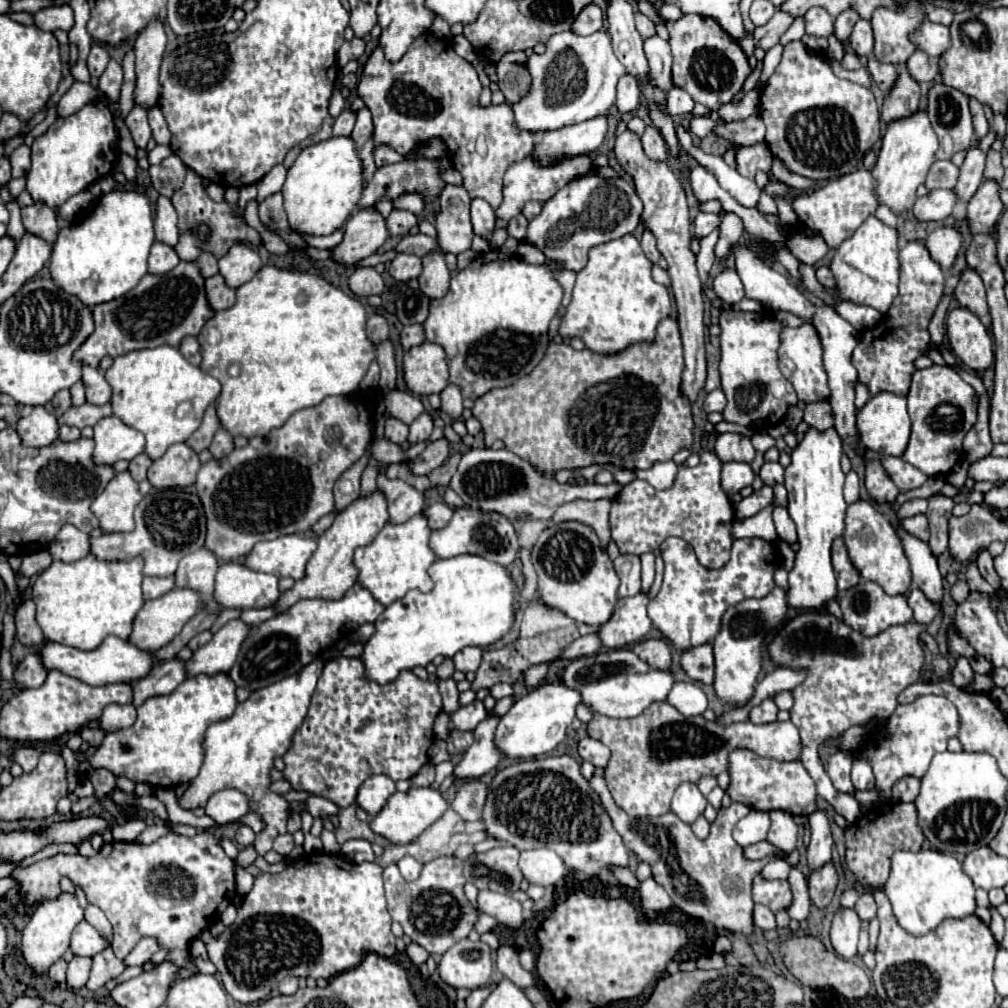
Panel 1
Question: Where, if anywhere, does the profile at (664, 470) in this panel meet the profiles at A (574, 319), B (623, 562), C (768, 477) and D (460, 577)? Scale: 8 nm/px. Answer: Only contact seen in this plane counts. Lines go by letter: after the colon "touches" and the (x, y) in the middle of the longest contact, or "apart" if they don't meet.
A: apart
B: apart
C: apart
D: apart

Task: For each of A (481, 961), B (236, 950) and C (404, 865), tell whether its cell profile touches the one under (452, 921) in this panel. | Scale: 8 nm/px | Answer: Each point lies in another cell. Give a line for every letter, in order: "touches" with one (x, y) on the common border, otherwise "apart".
A: touches (452, 946)
B: touches (385, 897)
C: touches (403, 876)

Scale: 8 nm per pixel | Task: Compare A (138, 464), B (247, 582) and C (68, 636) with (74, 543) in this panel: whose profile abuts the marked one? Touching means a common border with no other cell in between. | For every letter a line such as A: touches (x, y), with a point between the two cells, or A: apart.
A: apart
B: apart
C: touches (72, 561)

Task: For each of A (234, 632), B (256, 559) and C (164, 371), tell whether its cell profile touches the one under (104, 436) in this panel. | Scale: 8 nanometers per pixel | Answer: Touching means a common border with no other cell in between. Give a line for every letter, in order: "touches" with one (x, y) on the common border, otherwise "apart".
A: apart
B: apart
C: touches (133, 428)

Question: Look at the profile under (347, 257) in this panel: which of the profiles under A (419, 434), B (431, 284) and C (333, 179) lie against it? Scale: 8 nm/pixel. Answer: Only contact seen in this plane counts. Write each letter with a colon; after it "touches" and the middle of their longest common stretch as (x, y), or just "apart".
A: apart
B: apart
C: touches (349, 217)

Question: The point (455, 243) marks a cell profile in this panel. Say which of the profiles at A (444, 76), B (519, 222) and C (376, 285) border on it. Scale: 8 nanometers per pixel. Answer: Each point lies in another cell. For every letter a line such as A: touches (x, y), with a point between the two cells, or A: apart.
A: touches (467, 191)
B: apart
C: apart

